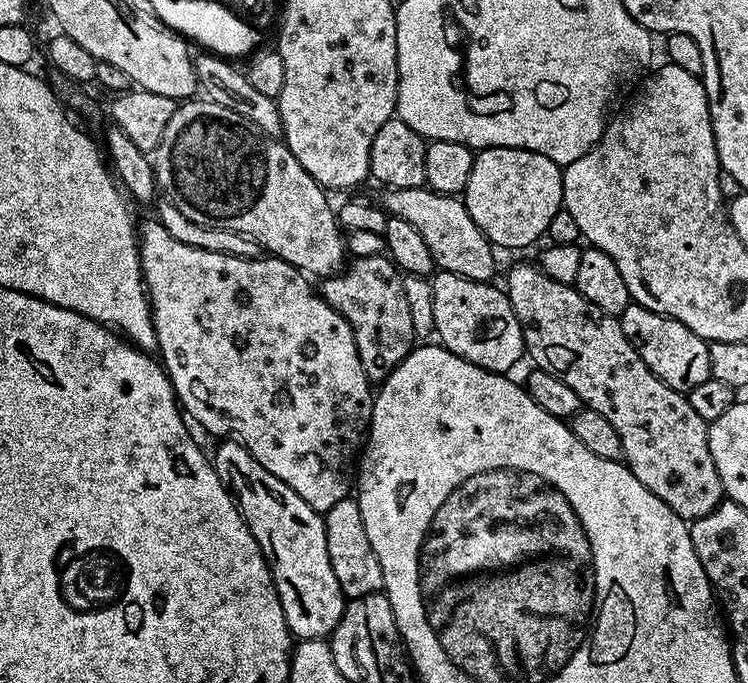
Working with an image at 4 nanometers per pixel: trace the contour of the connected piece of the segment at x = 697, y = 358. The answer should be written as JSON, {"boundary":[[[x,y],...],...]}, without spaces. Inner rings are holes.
{"boundary":[[[635,302],[628,304],[618,319],[622,334],[626,334],[630,346],[638,350],[638,358],[642,358],[650,371],[675,392],[687,394],[694,390],[694,386],[702,386],[702,382],[712,379],[709,341],[694,334],[690,326],[654,310],[646,310]]]}

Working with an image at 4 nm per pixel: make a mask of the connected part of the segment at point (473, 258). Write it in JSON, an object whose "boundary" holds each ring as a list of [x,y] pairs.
{"boundary":[[[425,186],[423,188],[394,188],[383,193],[382,207],[389,217],[405,220],[422,234],[422,242],[432,255],[432,263],[441,272],[458,274],[471,280],[493,279],[496,272],[494,245],[485,238],[482,230],[470,218],[463,199],[455,196],[443,196]]]}

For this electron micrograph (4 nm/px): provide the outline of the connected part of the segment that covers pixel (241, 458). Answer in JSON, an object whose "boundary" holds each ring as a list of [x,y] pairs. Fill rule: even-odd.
{"boundary":[[[224,438],[219,441],[214,455],[218,478],[232,493],[250,534],[258,542],[262,554],[266,558],[268,568],[272,572],[272,581],[278,590],[278,598],[282,602],[282,614],[286,614],[286,626],[297,641],[323,640],[331,637],[332,631],[344,613],[346,598],[338,586],[338,578],[334,578],[334,566],[330,566],[330,550],[326,550],[326,526],[321,513],[315,512],[282,478],[274,478],[262,462],[258,462],[246,450],[246,446],[238,440]]]}

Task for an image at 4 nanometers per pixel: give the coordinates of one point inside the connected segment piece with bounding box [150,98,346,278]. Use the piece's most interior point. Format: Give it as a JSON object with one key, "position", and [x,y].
{"position":[215,167]}

